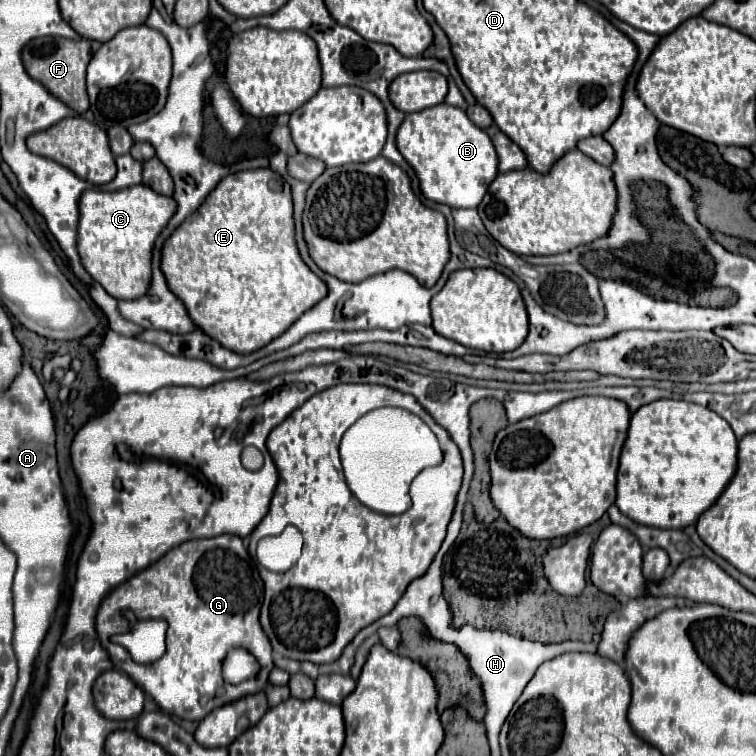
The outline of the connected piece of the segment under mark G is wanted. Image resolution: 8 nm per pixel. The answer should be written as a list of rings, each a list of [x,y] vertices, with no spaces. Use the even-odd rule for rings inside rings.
[[[231,534],[183,542],[181,546],[171,548],[155,564],[151,564],[145,570],[131,576],[131,580],[113,588],[99,604],[97,618],[95,618],[95,630],[97,630],[101,646],[107,650],[107,654],[111,658],[113,666],[119,672],[127,674],[145,694],[149,694],[165,714],[199,722],[211,710],[219,708],[219,704],[233,702],[233,700],[241,698],[243,694],[261,692],[267,684],[267,676],[273,668],[273,660],[271,660],[271,644],[269,644],[265,632],[261,632],[261,624],[259,624],[263,582],[259,578],[255,562],[251,564],[249,560],[243,560],[241,556],[249,556],[247,548],[243,546],[239,536],[231,536]],[[127,608],[133,610],[139,620],[151,620],[151,618],[167,620],[166,652],[161,660],[157,660],[153,664],[137,664],[131,660],[131,656],[129,656],[129,652],[125,652],[125,648],[121,648],[119,644],[113,644],[109,640],[111,634],[119,634],[127,628],[127,622],[123,618],[123,610],[127,610]],[[233,648],[243,648],[243,650],[251,652],[259,664],[259,672],[251,680],[245,680],[245,684],[239,684],[239,688],[235,688],[233,684],[227,684],[223,680],[223,662],[225,662],[225,656],[229,654],[229,650],[233,650]]]

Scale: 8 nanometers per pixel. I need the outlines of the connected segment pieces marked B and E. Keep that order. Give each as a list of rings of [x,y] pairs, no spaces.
[[[449,104],[407,114],[397,130],[397,150],[415,170],[423,196],[451,208],[477,208],[489,180],[497,176],[497,152],[487,132]]]
[[[259,168],[259,170],[245,170],[245,172],[235,172],[225,176],[215,190],[205,198],[205,202],[179,226],[171,232],[171,236],[165,240],[163,250],[161,250],[161,272],[165,274],[167,286],[173,290],[173,294],[183,302],[189,318],[193,324],[209,334],[213,340],[217,340],[221,346],[227,350],[233,350],[237,354],[249,354],[253,350],[263,348],[271,340],[275,340],[279,334],[283,334],[305,310],[315,306],[321,298],[327,296],[327,286],[303,264],[297,246],[295,246],[295,222],[293,222],[293,202],[291,202],[291,188],[289,184],[273,170],[269,168]]]

